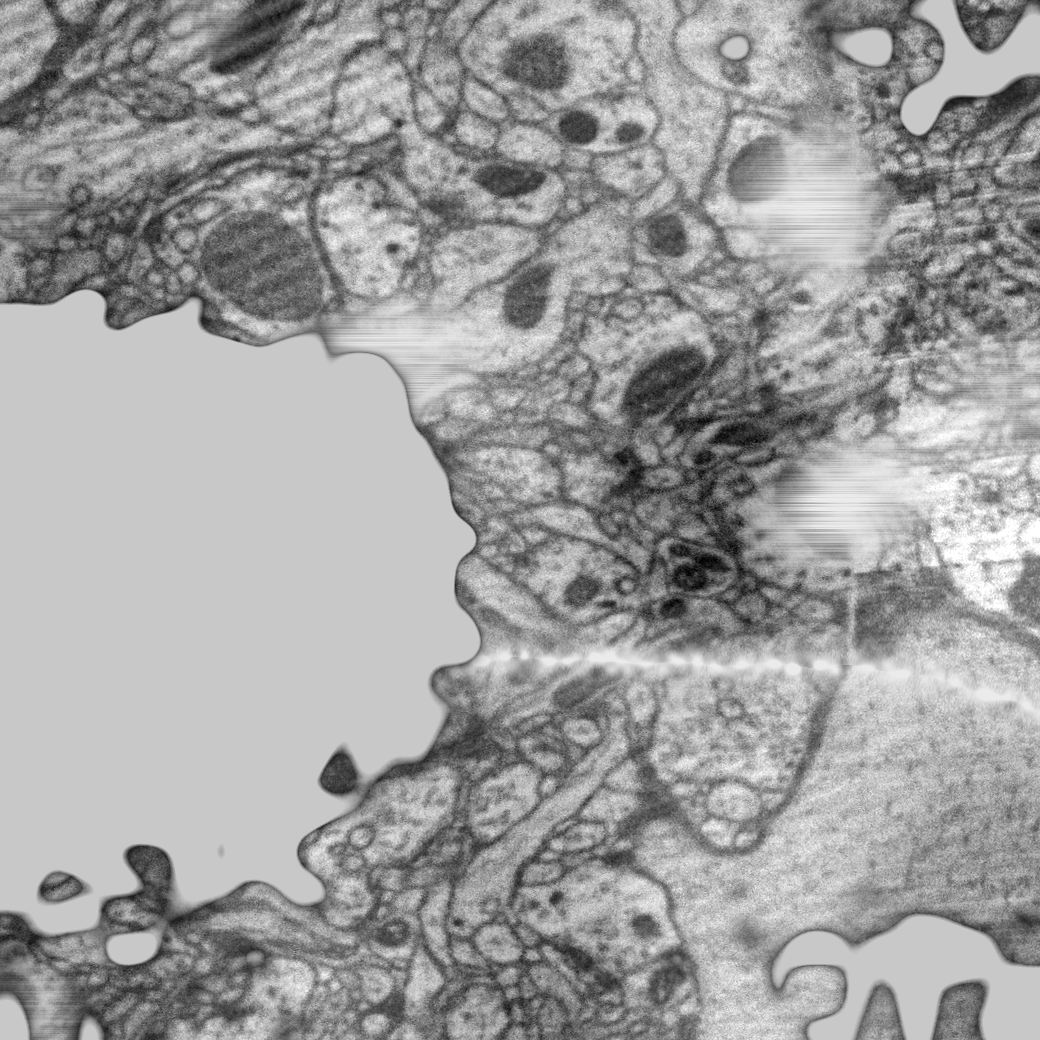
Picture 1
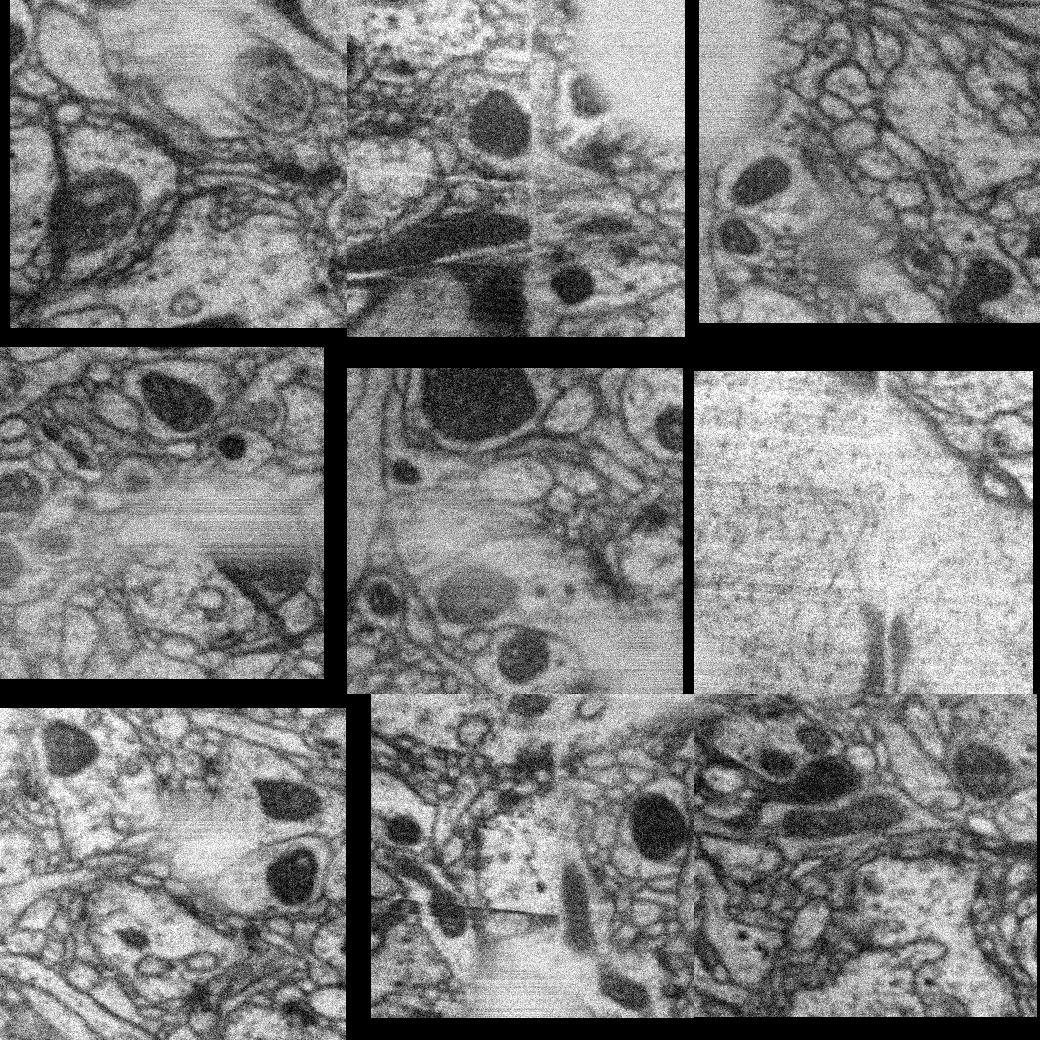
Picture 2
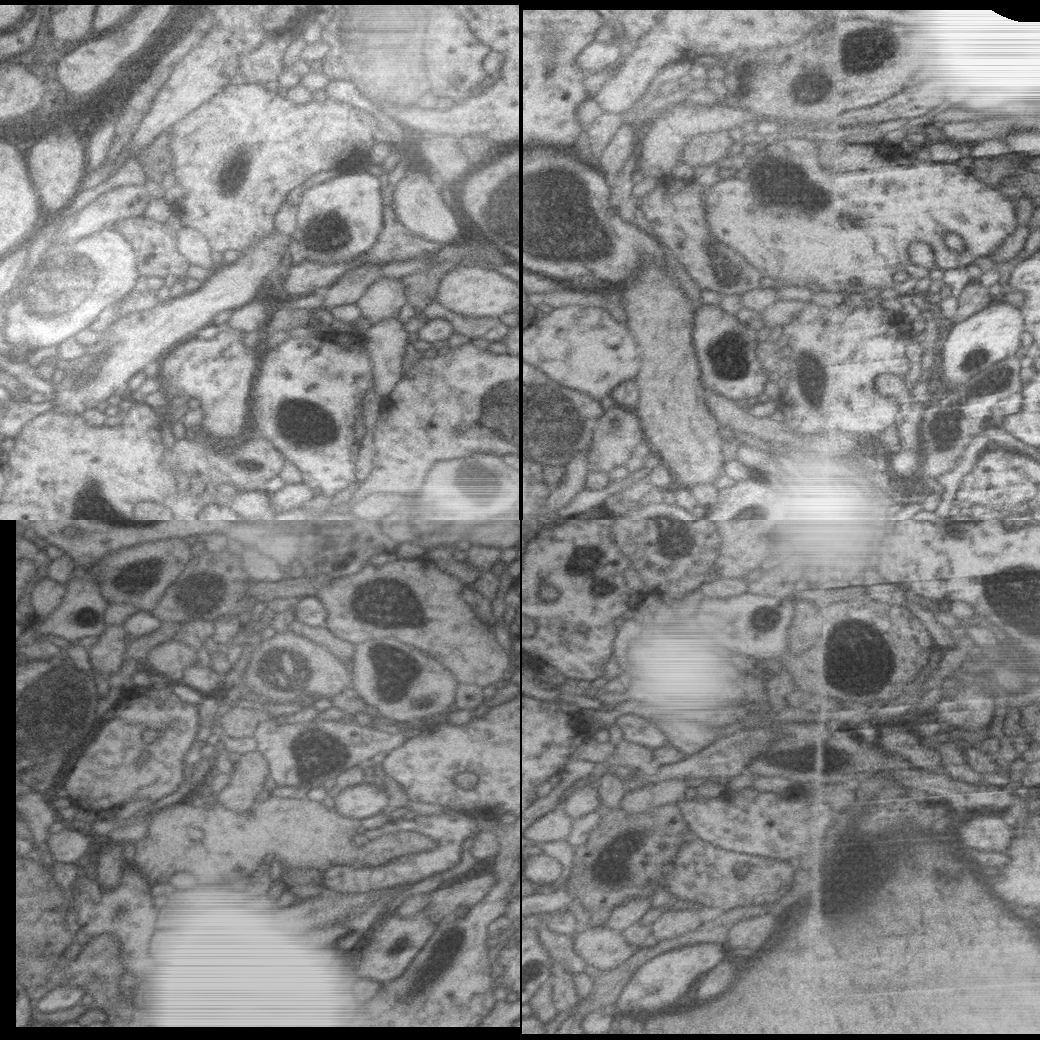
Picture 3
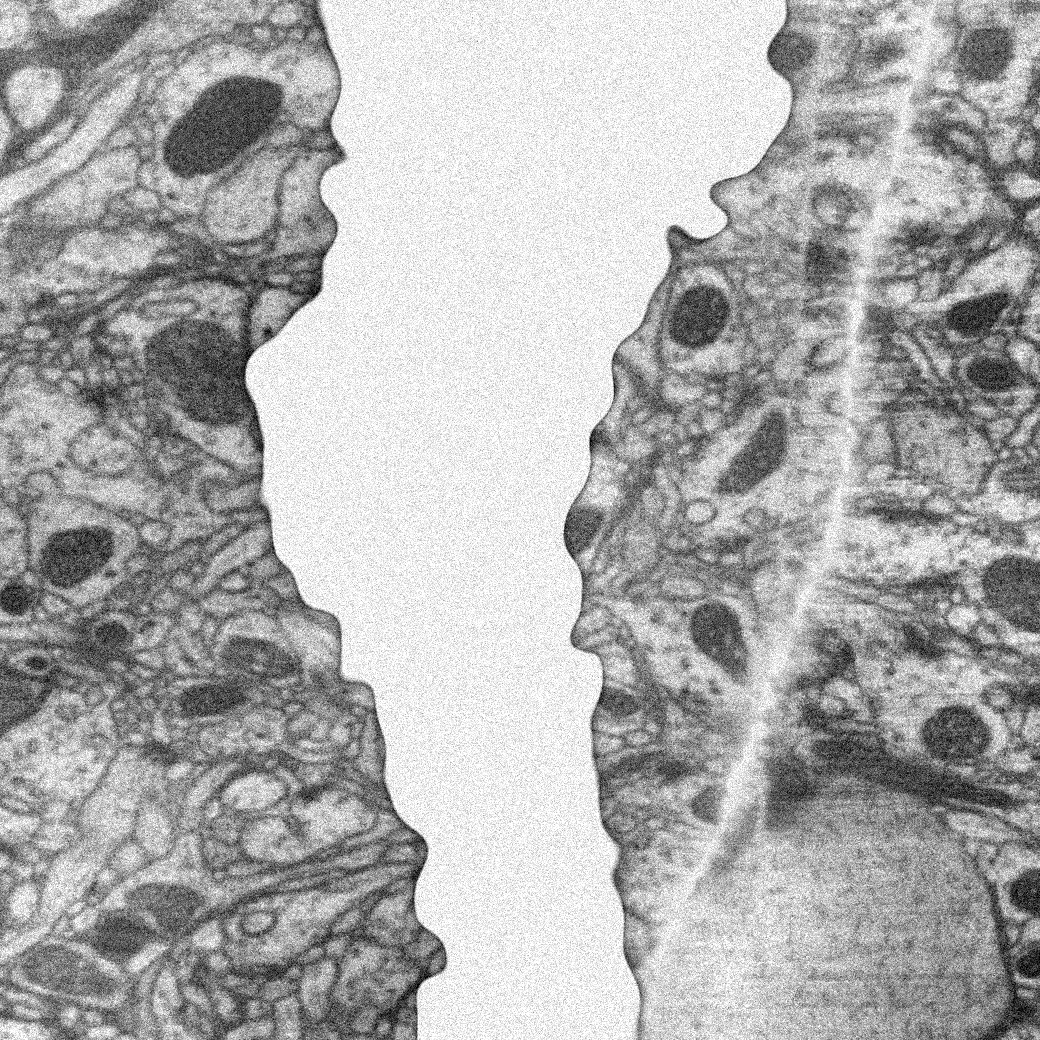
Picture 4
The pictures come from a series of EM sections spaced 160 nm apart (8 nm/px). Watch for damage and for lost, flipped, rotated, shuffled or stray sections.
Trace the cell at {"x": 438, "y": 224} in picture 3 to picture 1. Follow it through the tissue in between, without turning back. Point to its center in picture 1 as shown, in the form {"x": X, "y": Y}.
{"x": 480, "y": 100}

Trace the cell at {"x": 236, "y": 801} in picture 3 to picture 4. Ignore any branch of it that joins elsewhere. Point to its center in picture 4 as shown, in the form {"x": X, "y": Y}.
{"x": 153, "y": 830}

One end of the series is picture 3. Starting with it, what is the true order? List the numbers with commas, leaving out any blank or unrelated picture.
3, 2, 4, 1

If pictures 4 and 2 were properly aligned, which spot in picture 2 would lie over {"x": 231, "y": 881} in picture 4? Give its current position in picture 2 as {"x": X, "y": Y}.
{"x": 715, "y": 714}

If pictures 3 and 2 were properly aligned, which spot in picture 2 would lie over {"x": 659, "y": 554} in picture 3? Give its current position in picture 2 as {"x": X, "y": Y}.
{"x": 9, "y": 741}

